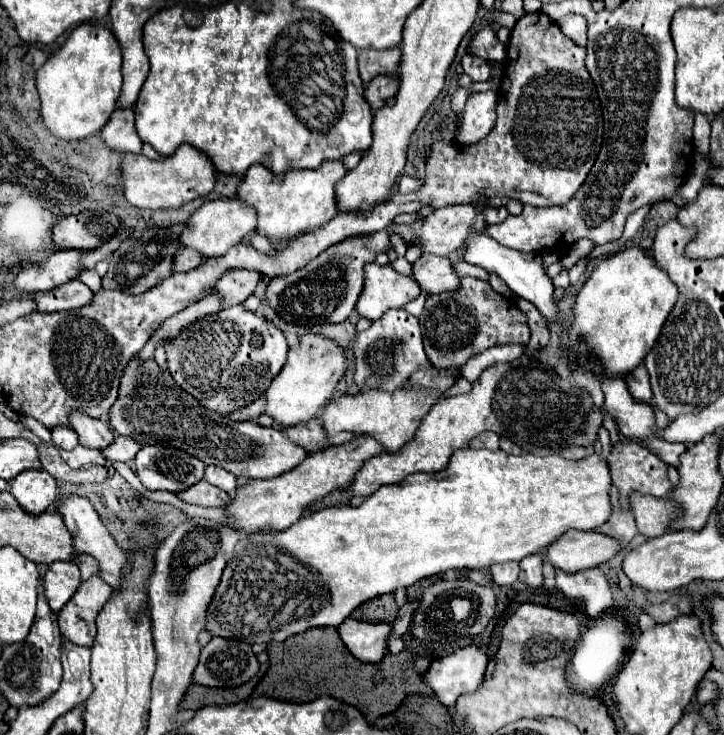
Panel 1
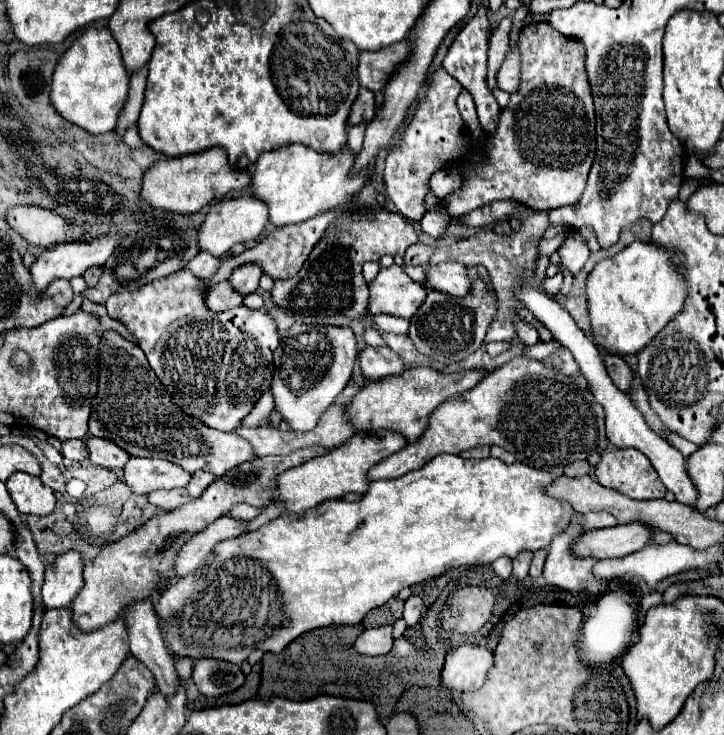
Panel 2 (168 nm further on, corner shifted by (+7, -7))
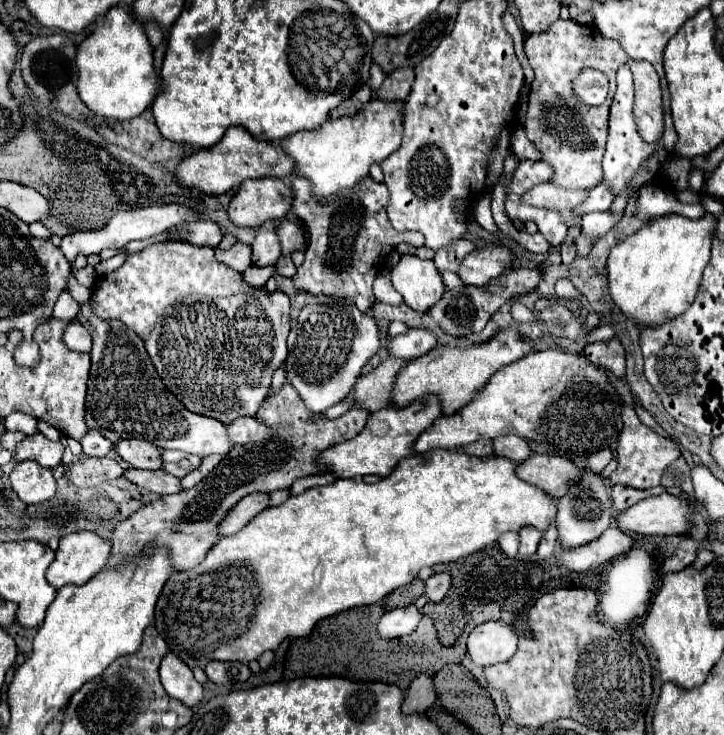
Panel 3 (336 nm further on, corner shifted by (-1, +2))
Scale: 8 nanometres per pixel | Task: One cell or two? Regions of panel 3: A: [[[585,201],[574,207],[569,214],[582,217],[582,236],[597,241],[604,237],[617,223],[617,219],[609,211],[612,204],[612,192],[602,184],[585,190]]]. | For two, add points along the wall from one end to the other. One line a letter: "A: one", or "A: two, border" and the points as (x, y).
A: two, border (608, 210), (589, 212), (583, 218)

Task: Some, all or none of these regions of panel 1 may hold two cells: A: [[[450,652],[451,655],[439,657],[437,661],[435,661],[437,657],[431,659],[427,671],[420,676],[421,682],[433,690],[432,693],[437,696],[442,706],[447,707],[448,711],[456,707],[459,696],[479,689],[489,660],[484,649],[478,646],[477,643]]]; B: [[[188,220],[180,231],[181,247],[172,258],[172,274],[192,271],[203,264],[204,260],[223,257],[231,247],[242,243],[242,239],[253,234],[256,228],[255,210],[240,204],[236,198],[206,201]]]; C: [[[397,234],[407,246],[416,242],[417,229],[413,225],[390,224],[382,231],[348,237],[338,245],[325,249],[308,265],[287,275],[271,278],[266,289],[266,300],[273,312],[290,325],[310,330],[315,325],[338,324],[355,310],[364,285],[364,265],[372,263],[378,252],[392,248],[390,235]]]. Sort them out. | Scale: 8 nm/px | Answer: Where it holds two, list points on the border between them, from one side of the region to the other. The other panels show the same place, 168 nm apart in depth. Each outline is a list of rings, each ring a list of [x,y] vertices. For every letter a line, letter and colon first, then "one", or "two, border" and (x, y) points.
A: one
B: two, border (181, 247), (194, 249), (204, 259)
C: one

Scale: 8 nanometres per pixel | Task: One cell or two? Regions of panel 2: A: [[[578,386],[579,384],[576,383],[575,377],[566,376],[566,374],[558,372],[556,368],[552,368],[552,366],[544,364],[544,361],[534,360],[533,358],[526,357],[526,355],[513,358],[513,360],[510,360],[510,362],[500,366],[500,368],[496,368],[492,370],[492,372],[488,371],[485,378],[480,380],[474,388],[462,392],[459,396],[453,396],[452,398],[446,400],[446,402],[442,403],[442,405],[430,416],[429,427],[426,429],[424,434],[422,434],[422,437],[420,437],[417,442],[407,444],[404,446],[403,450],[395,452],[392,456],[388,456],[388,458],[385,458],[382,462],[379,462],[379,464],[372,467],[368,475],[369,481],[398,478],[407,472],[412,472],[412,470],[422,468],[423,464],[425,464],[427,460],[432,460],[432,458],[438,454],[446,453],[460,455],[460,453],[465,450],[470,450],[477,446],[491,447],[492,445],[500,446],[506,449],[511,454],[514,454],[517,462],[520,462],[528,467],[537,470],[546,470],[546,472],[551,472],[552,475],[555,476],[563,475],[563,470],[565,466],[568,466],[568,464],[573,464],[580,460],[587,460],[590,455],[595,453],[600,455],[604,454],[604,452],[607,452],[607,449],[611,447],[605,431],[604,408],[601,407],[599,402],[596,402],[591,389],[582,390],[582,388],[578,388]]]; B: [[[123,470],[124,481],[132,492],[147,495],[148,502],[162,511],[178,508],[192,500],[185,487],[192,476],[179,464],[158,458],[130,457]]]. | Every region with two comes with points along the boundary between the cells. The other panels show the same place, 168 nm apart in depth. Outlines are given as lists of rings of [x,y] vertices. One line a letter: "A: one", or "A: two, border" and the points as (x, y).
A: one
B: two, border (184, 487), (155, 489), (146, 494)

